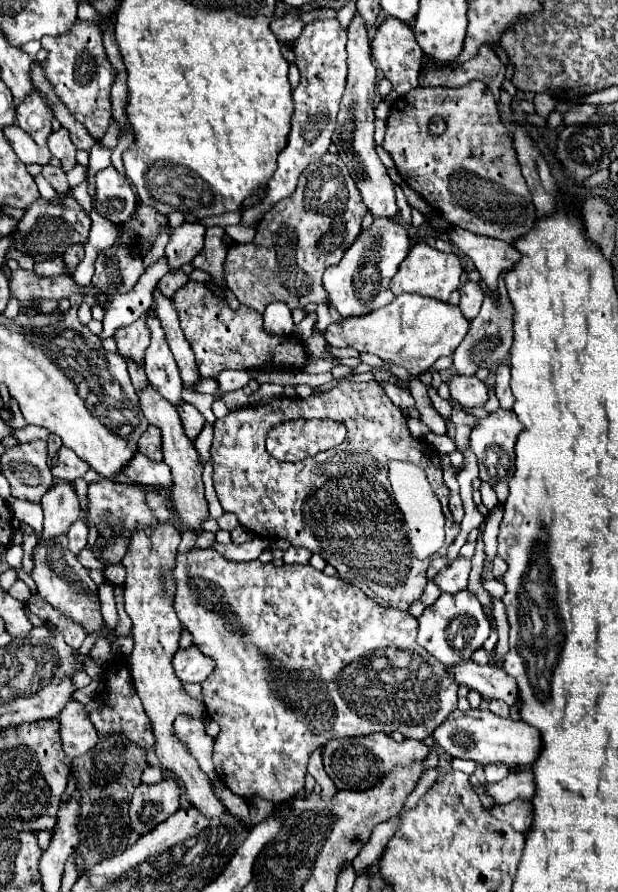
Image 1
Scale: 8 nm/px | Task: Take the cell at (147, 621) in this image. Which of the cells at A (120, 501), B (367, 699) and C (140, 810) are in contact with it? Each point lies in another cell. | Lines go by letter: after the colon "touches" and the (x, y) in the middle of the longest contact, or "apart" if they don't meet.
A: touches (132, 534)
B: touches (173, 592)
C: touches (178, 781)

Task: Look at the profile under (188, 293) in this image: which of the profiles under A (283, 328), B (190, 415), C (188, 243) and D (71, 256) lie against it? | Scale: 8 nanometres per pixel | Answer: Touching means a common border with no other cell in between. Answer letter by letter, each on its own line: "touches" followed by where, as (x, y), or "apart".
A: touches (268, 332)
B: apart
C: apart
D: apart

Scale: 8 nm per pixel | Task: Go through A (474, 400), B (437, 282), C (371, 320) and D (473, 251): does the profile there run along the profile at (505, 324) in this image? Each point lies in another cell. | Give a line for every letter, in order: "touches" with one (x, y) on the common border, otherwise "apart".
A: touches (465, 374)
B: apart
C: touches (463, 339)
D: touches (497, 281)

